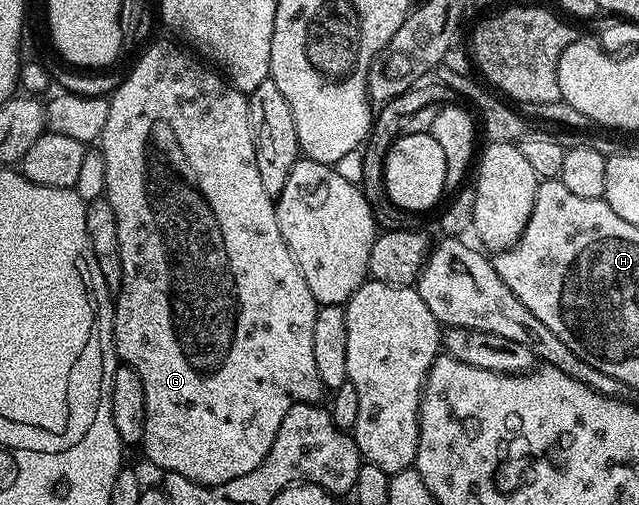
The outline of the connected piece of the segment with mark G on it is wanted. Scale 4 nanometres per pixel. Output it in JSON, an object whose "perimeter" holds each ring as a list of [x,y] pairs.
{"perimeter":[[[173,43],[151,44],[138,57],[129,76],[116,84],[109,99],[107,125],[103,125],[99,140],[99,150],[107,165],[105,195],[111,209],[115,209],[123,265],[121,290],[116,292],[113,309],[113,344],[118,360],[126,367],[133,367],[143,381],[143,401],[147,405],[143,440],[145,455],[155,466],[161,467],[162,472],[183,473],[183,477],[204,487],[223,485],[227,481],[235,481],[235,477],[243,477],[243,473],[251,473],[251,469],[258,467],[263,457],[267,457],[275,441],[275,433],[279,433],[279,425],[283,425],[283,417],[287,417],[287,409],[291,409],[294,403],[320,404],[323,394],[311,346],[311,329],[315,329],[315,313],[319,304],[311,289],[307,289],[307,281],[291,249],[283,241],[274,196],[263,189],[263,180],[259,177],[255,161],[249,100],[246,92],[233,86],[224,74],[209,67],[204,67],[195,56],[180,51]]]}

